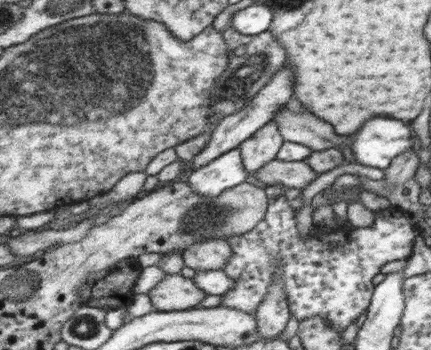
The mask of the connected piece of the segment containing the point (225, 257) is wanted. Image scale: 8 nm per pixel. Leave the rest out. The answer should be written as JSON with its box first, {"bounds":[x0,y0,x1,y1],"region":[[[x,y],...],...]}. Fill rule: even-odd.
{"bounds":[183,238,231,270],"region":[[[208,238],[191,243],[183,250],[184,266],[198,270],[219,270],[229,261],[231,246],[225,239]]]}

